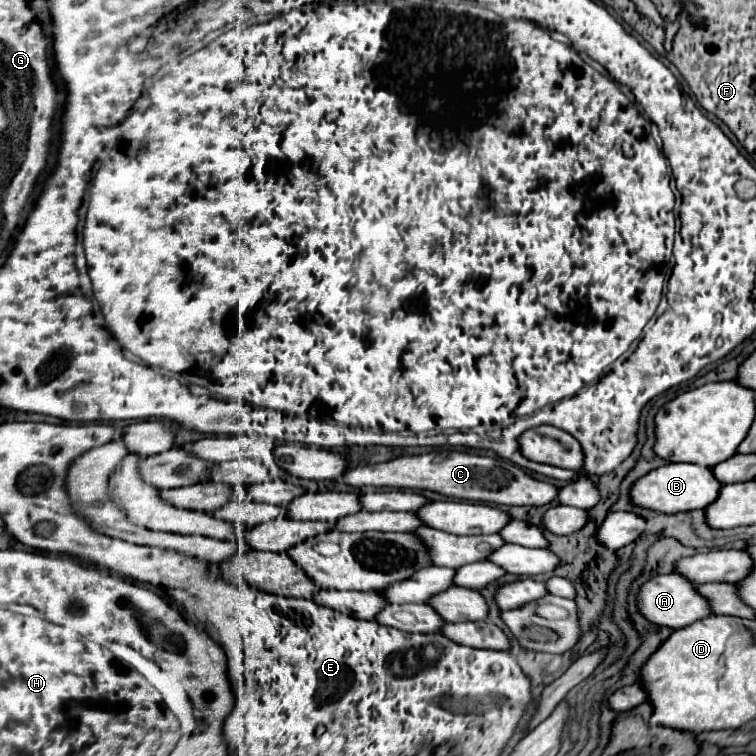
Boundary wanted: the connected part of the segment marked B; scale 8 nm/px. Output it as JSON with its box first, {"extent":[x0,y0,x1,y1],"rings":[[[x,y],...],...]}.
{"extent":[631,462,723,514],"rings":[[[677,462],[677,464],[661,466],[657,470],[653,470],[651,474],[643,476],[641,480],[637,480],[631,490],[631,500],[643,508],[653,508],[659,512],[675,514],[675,512],[687,512],[687,510],[697,510],[697,508],[709,506],[709,502],[717,500],[721,486],[723,484],[713,474],[711,466]]]}

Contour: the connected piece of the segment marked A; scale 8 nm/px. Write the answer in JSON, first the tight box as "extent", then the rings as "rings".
{"extent":[639,572,711,628],"rings":[[[671,572],[671,574],[665,574],[665,576],[651,578],[641,588],[639,606],[641,606],[641,612],[649,620],[653,620],[653,622],[657,622],[661,626],[671,626],[671,628],[685,628],[685,626],[701,620],[701,618],[711,616],[709,598],[699,594],[697,586],[689,578],[683,578],[679,572]]]}

